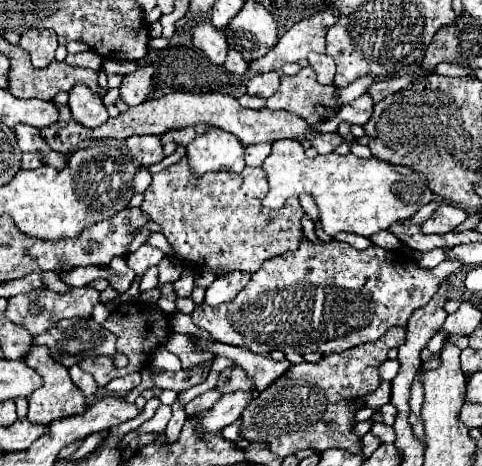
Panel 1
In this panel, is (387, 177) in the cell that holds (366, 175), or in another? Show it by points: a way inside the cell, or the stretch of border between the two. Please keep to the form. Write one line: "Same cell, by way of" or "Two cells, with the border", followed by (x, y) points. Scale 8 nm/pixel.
Same cell, by way of (376, 176)

